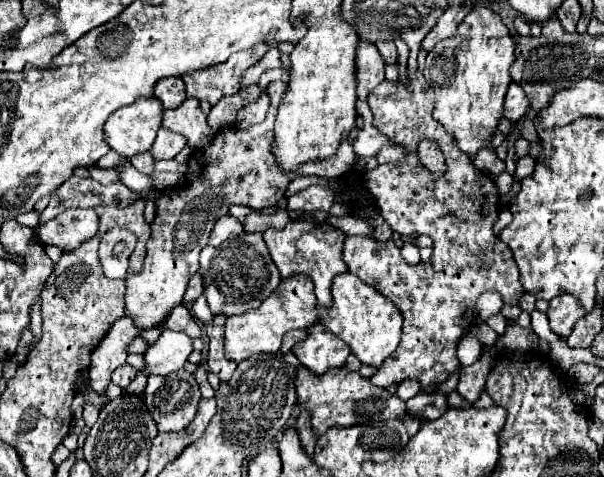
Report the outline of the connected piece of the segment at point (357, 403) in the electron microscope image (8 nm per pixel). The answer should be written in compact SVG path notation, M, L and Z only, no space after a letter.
M298 366L294 384L296 384L296 396L300 396L298 400L300 410L310 412L314 436L322 436L332 426L348 428L348 426L366 424L372 420L402 418L406 414L406 404L398 396L388 394L384 388L372 386L368 378L362 378L358 372L348 372L346 368L328 370L326 374L318 376L318 374L312 374L308 368Z

